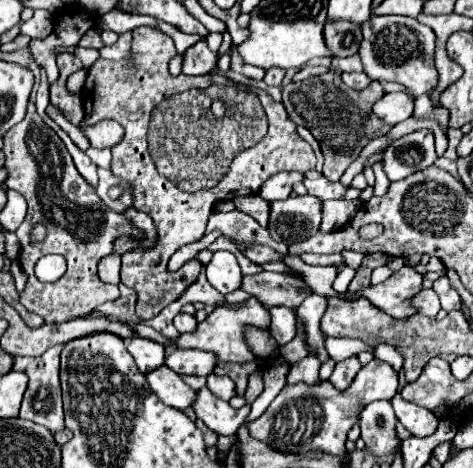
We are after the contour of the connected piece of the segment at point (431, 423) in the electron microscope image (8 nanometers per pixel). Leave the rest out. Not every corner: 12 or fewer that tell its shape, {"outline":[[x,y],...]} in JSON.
{"outline":[[392,397],[400,423],[414,437],[428,437],[438,417],[414,403]]}

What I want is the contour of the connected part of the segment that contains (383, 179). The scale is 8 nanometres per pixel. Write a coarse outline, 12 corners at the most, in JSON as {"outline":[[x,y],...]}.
{"outline":[[382,161],[374,163],[376,183],[374,195],[388,191],[388,177],[384,173]]}

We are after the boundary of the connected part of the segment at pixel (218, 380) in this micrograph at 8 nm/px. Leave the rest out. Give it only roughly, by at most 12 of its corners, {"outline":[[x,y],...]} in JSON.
{"outline":[[208,375],[208,389],[222,401],[236,395],[226,375]]}

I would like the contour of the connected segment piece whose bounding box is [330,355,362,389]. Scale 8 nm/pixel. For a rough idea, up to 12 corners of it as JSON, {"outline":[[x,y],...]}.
{"outline":[[358,357],[336,363],[330,381],[346,389],[360,371]]}

